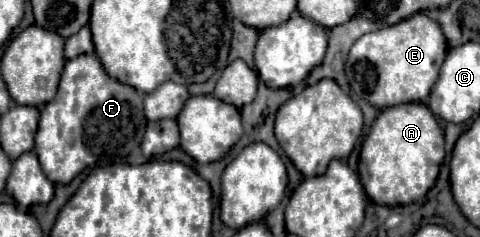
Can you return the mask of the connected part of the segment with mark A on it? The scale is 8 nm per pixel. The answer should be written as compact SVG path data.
M418 102L386 108L374 120L360 152L358 174L370 200L382 206L412 204L428 194L444 160L444 134L432 112Z

